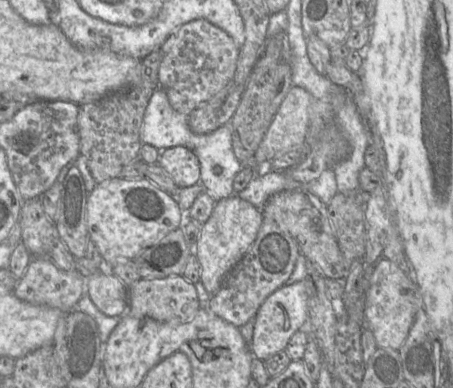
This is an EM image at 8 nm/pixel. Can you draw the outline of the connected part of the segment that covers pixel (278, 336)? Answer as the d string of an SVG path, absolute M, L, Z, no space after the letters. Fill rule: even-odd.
M310 277L291 285L284 285L273 292L259 307L254 316L254 330L251 352L254 357L265 361L274 354L285 351L293 334L307 326L309 320L309 302L313 293Z

